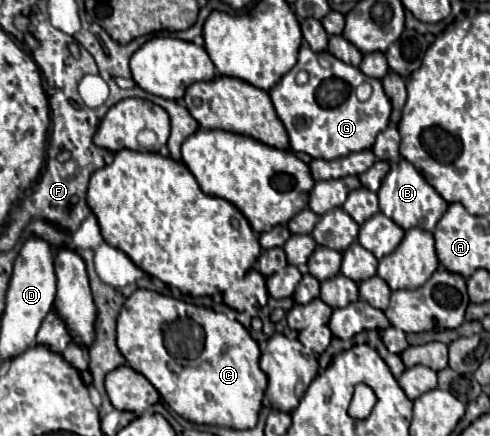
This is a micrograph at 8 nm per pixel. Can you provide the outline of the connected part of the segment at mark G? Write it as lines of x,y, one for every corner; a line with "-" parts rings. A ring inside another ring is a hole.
307,43
301,45
295,67
279,79
269,95
277,117
287,129
291,149
307,153
313,159
337,159
359,149
371,149
377,133
389,125
391,101
385,95
381,81
363,75
357,67
343,63
329,51
315,53
-
321,61
327,61
329,65
323,67
-
361,83
373,87
373,93
365,103
359,103
355,97
355,89

